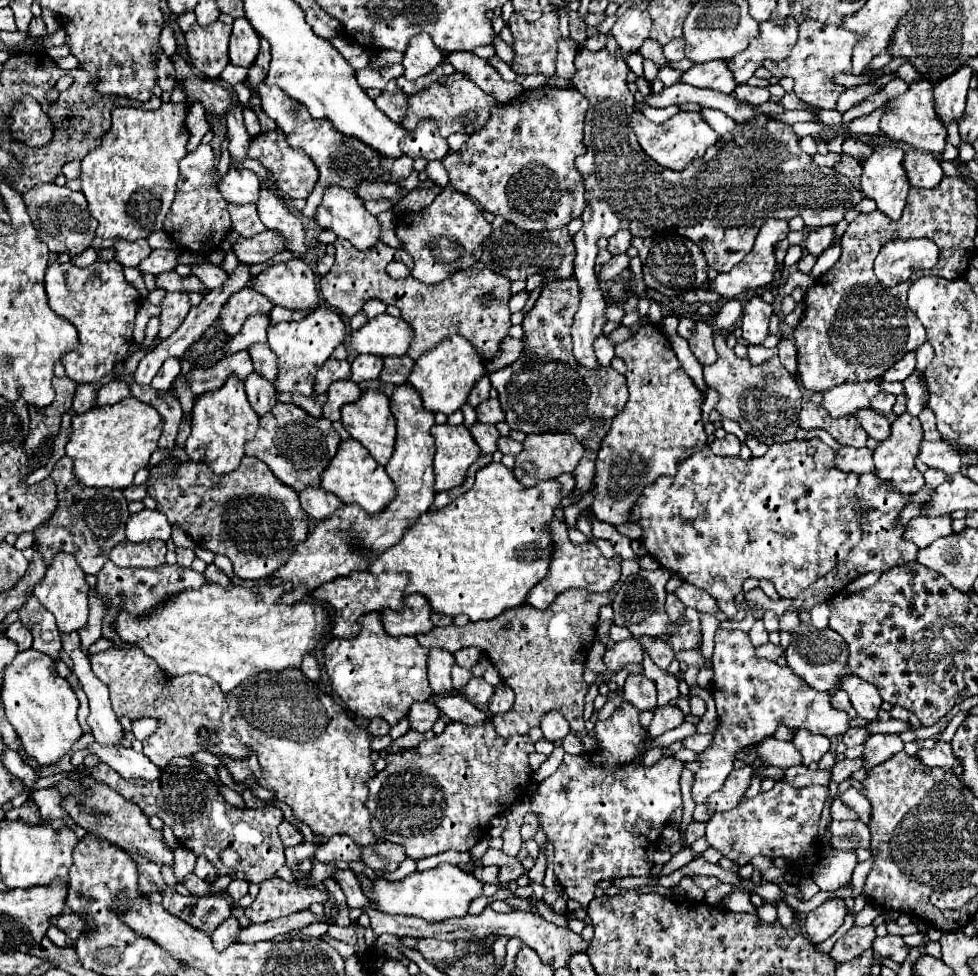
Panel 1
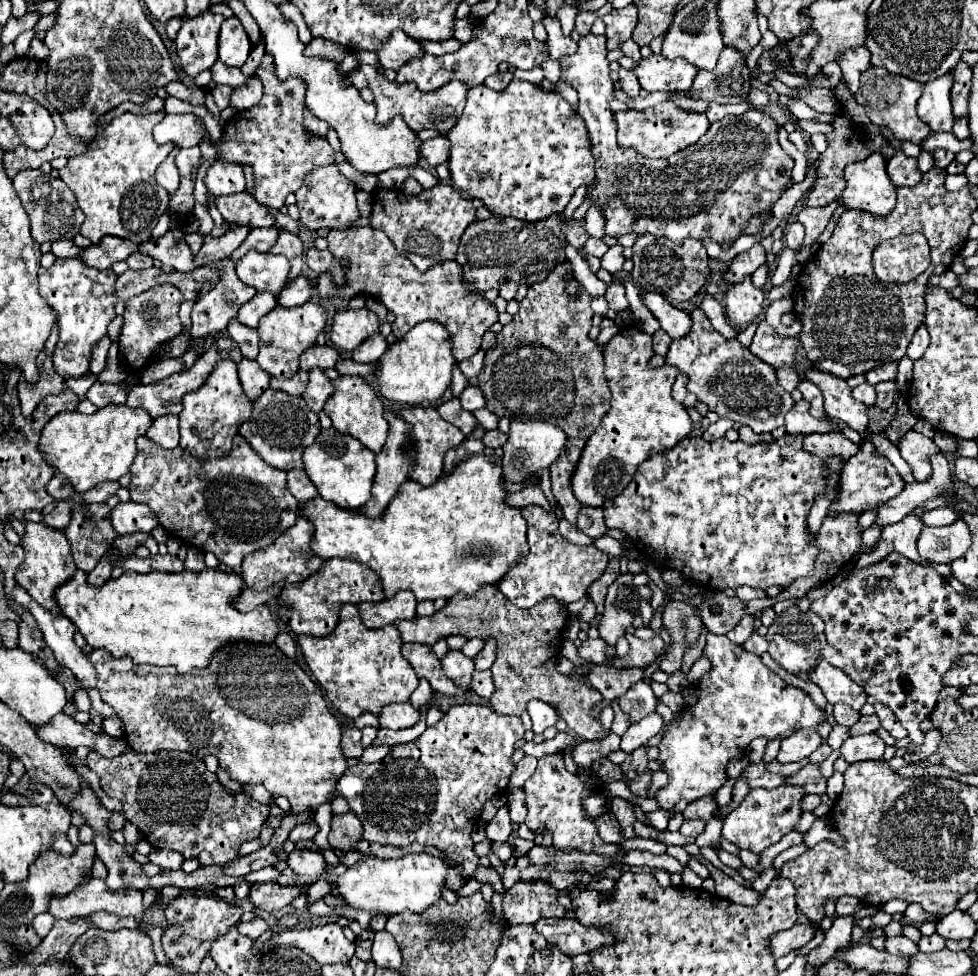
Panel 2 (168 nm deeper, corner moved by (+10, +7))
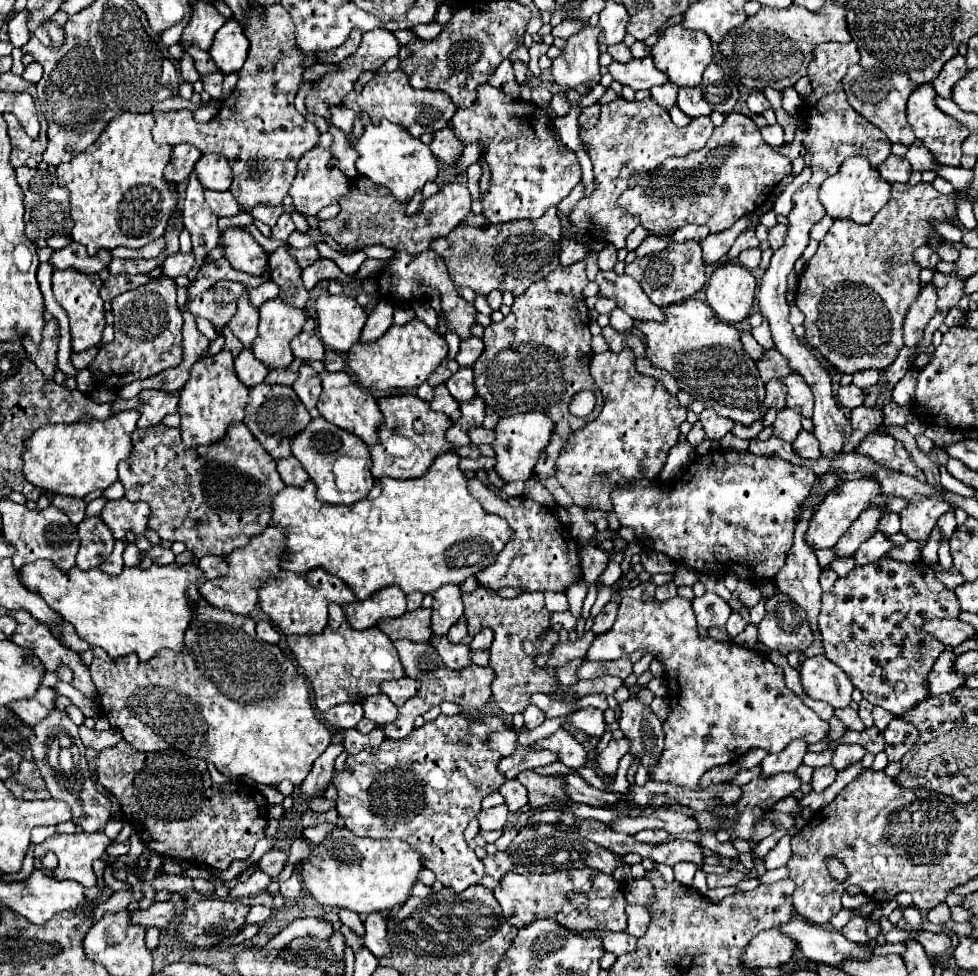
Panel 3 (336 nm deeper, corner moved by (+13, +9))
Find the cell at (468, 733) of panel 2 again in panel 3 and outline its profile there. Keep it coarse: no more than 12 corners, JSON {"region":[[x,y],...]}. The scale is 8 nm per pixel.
{"region":[[497,716],[425,722],[347,756],[341,822],[399,838],[455,892],[463,840],[505,782]]}

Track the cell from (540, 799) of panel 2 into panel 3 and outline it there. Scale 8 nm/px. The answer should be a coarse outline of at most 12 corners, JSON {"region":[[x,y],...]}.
{"region":[[523,770],[517,780],[529,790],[533,808],[567,798],[559,776]]}

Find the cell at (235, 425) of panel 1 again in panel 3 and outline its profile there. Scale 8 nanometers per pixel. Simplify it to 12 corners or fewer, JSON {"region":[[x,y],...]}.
{"region":[[229,350],[201,356],[179,392],[181,438],[219,442],[249,390]]}

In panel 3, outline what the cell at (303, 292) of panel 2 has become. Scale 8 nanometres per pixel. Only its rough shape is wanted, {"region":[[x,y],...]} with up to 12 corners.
{"region":[[317,260],[303,270],[303,284],[311,290],[319,280],[351,282],[333,260]]}

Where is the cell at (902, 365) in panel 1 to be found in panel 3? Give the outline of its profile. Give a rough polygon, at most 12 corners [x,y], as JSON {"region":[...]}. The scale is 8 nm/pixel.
{"region":[[861,370],[853,374],[853,384],[869,388],[879,382],[879,370]]}

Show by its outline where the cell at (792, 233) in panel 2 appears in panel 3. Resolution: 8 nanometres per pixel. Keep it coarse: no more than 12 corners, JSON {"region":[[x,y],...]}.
{"region":[[775,224],[769,228],[771,250],[783,246],[787,226]]}

